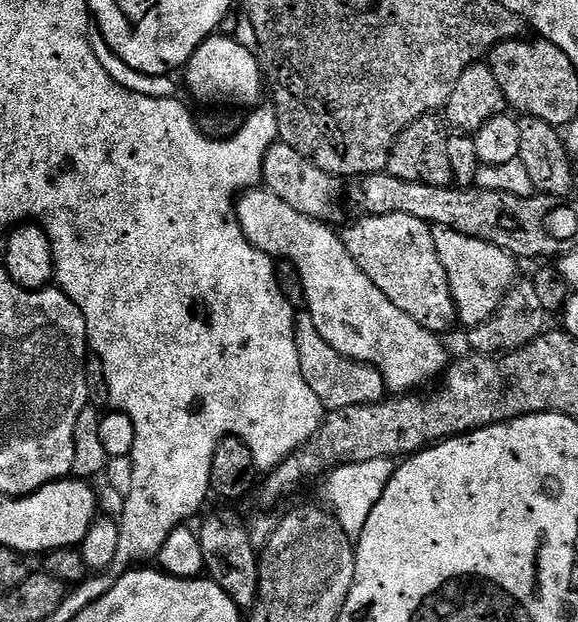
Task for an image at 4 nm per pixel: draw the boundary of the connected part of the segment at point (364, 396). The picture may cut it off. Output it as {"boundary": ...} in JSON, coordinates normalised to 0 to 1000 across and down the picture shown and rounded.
{"boundary":[[[536,502],[519,503],[512,510],[510,551],[521,579],[521,595],[531,613],[531,627],[545,632],[567,653],[567,661],[661,646],[671,638],[670,613],[652,590],[583,566],[583,559],[576,559],[576,553],[569,553],[569,547],[555,540]]]}

